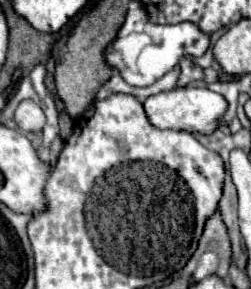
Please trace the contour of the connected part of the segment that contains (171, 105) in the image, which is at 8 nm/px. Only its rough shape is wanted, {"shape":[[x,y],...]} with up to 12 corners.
{"shape":[[186,86],[144,102],[156,128],[212,134],[228,110],[222,94]]}

